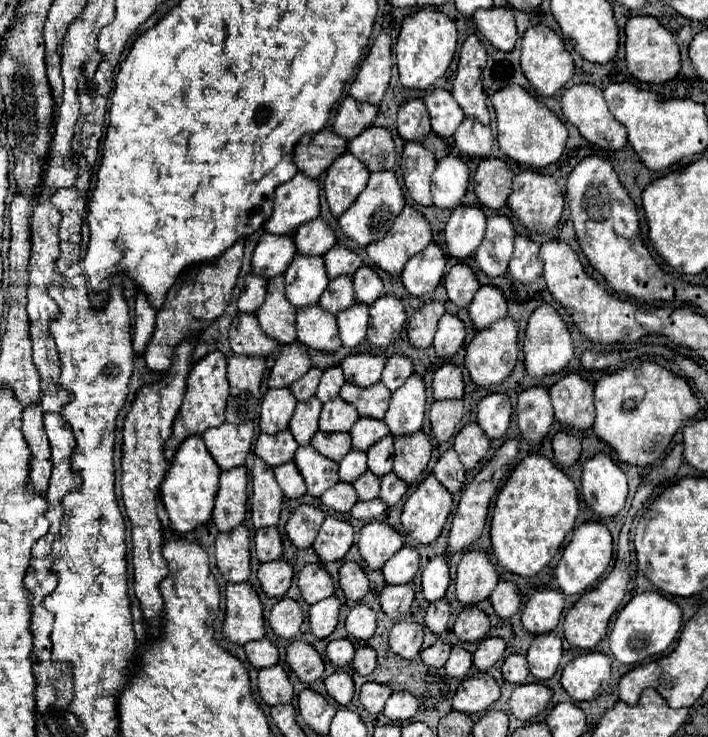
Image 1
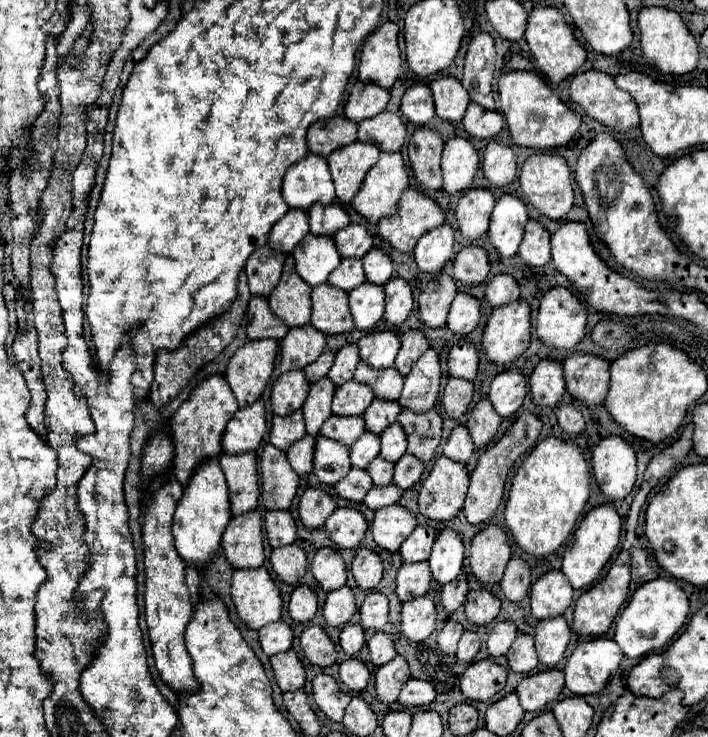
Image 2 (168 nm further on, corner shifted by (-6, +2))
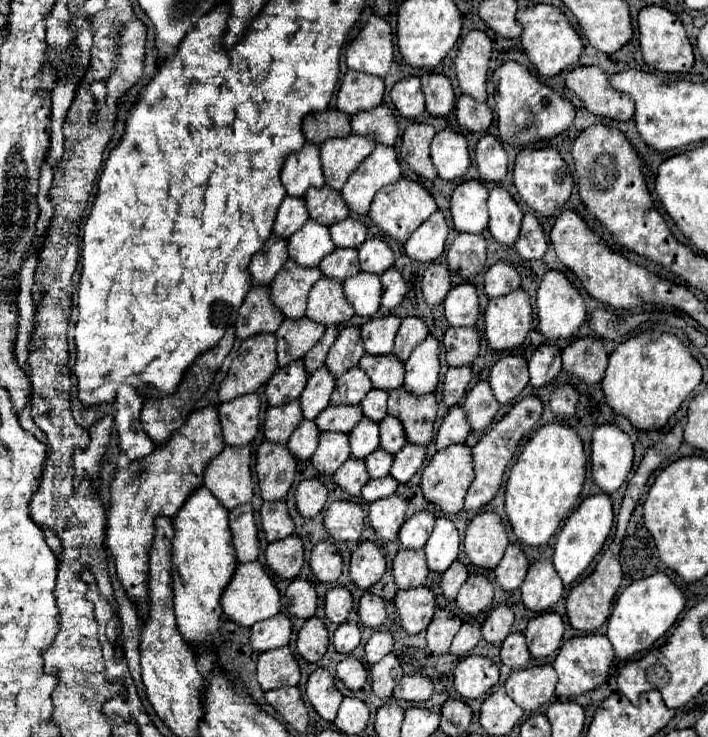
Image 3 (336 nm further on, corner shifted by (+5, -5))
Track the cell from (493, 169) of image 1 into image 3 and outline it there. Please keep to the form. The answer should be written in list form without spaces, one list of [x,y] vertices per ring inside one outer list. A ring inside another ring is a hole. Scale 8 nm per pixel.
[[[485,134],[475,148],[475,162],[477,162],[477,170],[481,180],[489,180],[489,182],[501,182],[507,174],[507,152],[503,148],[503,144]]]

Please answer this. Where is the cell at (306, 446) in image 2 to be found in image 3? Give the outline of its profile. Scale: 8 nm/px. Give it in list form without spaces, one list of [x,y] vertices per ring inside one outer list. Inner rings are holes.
[[[303,420],[293,436],[289,438],[287,442],[287,448],[291,452],[291,456],[299,462],[305,462],[313,456],[315,448],[317,448],[317,440],[319,440],[319,428],[315,426],[315,422],[309,422],[309,420]]]

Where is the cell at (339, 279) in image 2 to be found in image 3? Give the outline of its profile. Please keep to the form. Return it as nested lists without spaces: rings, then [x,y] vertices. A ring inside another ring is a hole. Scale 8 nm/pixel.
[[[337,248],[333,250],[333,254],[329,254],[329,258],[325,258],[321,264],[319,264],[319,270],[325,278],[331,278],[331,280],[339,280],[339,282],[345,282],[349,280],[351,276],[355,276],[359,272],[359,260],[357,260],[357,250],[349,248]]]

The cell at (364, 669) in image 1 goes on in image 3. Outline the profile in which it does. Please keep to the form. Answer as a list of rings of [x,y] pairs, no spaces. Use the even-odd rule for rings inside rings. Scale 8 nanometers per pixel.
[[[375,632],[369,642],[365,644],[365,660],[369,664],[379,662],[383,656],[387,656],[393,648],[393,638],[389,632]]]

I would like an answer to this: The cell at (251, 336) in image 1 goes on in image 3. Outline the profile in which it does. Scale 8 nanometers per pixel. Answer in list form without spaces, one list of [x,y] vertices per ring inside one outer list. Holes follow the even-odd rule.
[[[255,286],[249,290],[239,308],[235,336],[245,340],[257,334],[275,334],[281,322],[283,314],[273,306],[269,298],[269,288]]]

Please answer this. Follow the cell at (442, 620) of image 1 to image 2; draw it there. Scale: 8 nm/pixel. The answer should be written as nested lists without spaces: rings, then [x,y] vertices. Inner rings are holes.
[[[462,571],[456,581],[452,581],[452,583],[442,587],[440,597],[442,597],[442,605],[444,605],[444,609],[448,613],[456,611],[464,603],[464,599],[466,599],[466,593],[468,593],[468,577],[466,575],[468,573]]]

